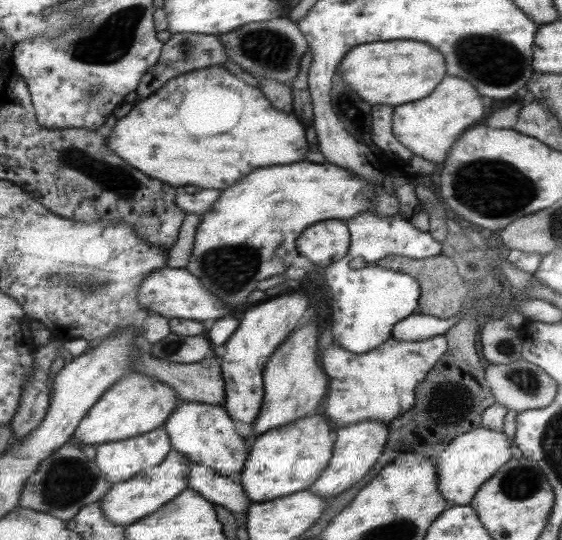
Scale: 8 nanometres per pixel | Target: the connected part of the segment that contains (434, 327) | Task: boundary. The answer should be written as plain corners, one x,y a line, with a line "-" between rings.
461,312
448,320
430,315
413,314
393,326
392,338
395,338
395,340
411,340
411,342
417,342
417,340
427,340
427,338
441,336
451,326
458,324
461,318

